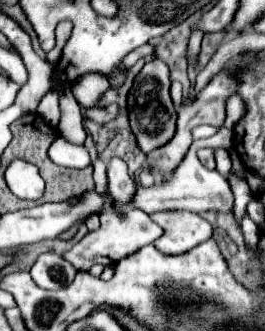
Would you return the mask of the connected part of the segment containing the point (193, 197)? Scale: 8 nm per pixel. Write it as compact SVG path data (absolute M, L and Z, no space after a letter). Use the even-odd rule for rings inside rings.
M222 127L210 138L194 140L187 157L177 167L177 171L173 175L169 175L165 181L157 183L149 189L141 187L135 195L133 205L137 209L145 209L145 213L157 213L157 211L193 211L193 213L223 211L223 213L227 213L229 209L233 209L233 193L231 193L227 179L221 173L209 171L205 165L201 165L196 154L198 148L210 147L228 150L233 146L233 137L234 131L232 129Z

